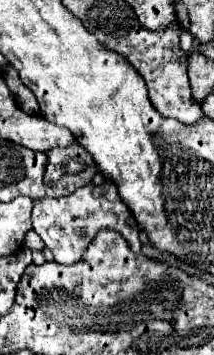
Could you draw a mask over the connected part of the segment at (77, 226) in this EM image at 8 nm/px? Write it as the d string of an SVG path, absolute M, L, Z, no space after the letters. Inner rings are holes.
M105 182L101 186L87 184L85 188L79 188L65 198L41 198L33 202L33 230L41 236L41 240L53 252L59 264L79 262L83 252L95 238L95 234L105 228L119 232L135 252L141 250L139 228L129 208L121 202L113 182ZM129 220L131 220L131 226L129 226Z

